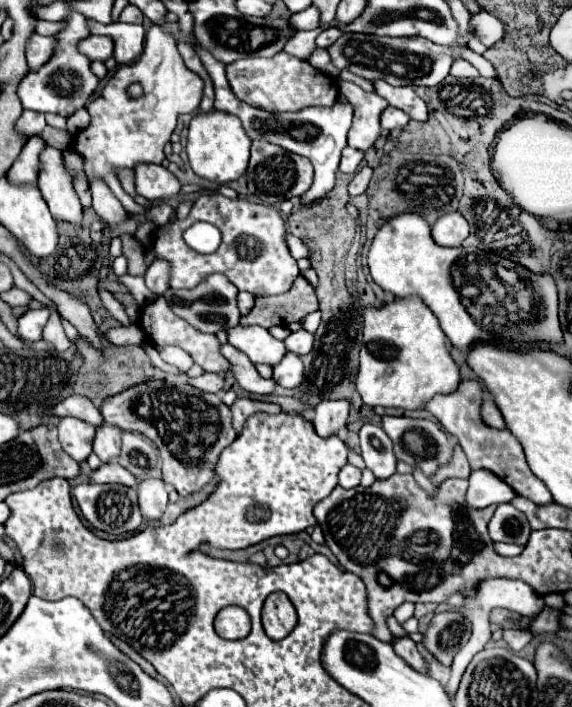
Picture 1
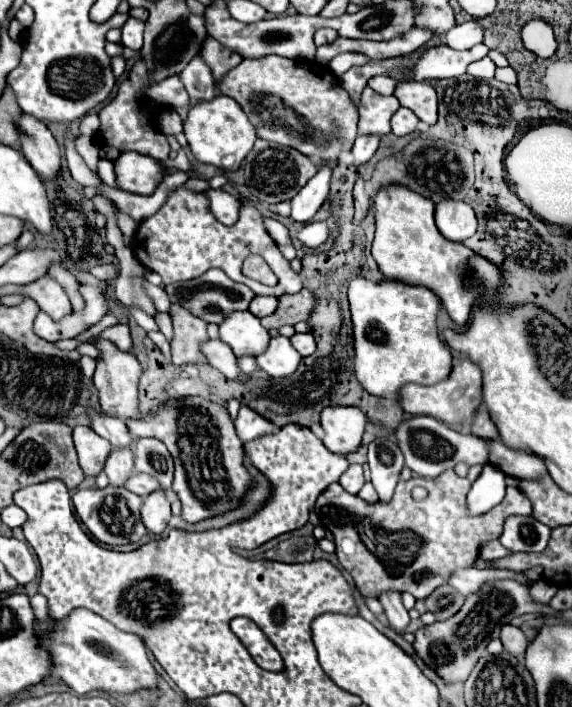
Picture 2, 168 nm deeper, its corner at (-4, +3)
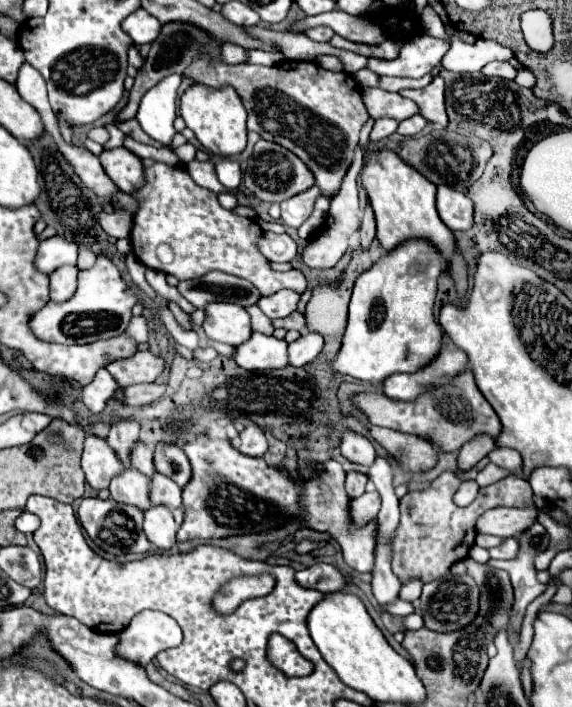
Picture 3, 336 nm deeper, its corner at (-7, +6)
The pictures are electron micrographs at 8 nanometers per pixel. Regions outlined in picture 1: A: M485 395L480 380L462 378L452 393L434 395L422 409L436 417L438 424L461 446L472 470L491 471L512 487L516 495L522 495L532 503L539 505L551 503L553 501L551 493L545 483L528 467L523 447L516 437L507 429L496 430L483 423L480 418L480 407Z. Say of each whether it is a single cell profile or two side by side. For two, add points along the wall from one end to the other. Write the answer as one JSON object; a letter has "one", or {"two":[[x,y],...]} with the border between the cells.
{"A":"one"}

